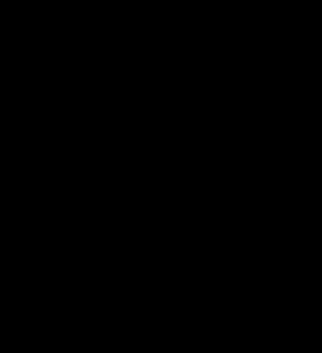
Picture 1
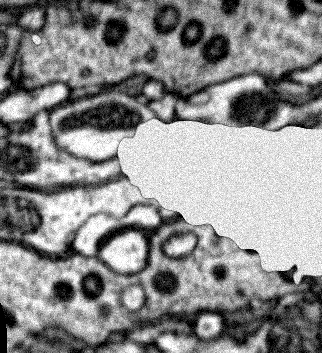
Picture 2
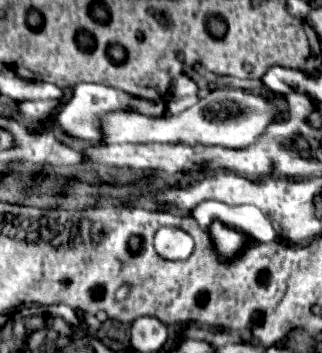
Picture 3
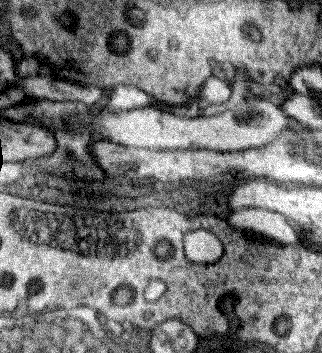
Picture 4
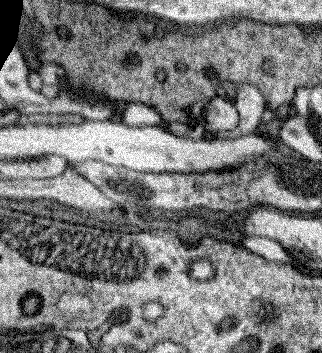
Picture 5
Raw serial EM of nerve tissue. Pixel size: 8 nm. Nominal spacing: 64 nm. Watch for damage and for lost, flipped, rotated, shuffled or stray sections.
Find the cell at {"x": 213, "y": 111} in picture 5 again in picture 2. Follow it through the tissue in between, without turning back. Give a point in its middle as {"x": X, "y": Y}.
{"x": 154, "y": 90}

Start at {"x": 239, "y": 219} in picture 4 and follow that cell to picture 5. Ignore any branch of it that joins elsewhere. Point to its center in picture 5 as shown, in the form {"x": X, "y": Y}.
{"x": 270, "y": 250}

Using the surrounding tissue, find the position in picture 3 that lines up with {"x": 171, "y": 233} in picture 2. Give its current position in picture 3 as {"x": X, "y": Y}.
{"x": 178, "y": 233}

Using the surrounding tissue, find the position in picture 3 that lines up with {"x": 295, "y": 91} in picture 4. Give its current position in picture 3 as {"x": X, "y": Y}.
{"x": 264, "y": 83}

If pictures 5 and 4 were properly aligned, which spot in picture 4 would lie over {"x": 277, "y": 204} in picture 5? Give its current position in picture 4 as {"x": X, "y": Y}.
{"x": 276, "y": 176}

